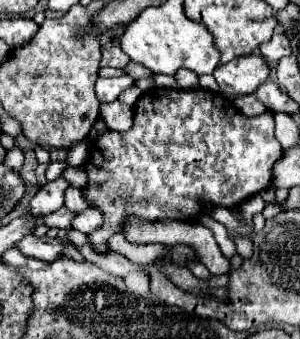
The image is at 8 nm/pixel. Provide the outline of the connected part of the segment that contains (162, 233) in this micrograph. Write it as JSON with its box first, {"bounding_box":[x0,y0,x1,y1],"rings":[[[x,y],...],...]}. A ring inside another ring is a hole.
{"bounding_box":[122,217,230,275],"rings":[[[130,217],[122,229],[124,229],[126,241],[132,245],[148,245],[148,243],[166,243],[166,245],[186,243],[186,245],[192,245],[196,249],[196,253],[200,253],[200,261],[210,269],[212,275],[224,275],[230,269],[230,261],[220,253],[220,247],[214,241],[212,231],[208,227],[198,225],[198,223],[192,223],[192,221],[146,221],[140,217]]]}

